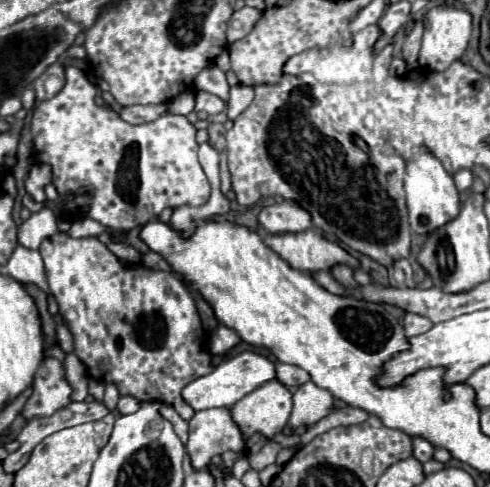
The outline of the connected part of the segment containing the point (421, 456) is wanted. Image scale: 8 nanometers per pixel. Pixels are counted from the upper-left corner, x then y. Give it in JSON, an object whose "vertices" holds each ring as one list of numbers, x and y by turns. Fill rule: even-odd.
{"vertices":[[413,438,413,456,419,460,419,462,427,462,433,458,433,446,423,440,423,438]]}

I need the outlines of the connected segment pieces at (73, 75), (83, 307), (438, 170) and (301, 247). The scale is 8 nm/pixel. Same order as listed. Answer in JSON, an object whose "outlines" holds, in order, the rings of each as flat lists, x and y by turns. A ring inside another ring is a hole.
{"outlines":[[[65,68,65,86,49,100,37,104,31,120,31,134,35,146,35,162,51,166,53,184,61,198,69,198,63,204,65,214,77,216,79,208,87,206,87,218,101,222,109,230,133,230,157,218,165,208,179,206,201,206,209,198,209,182,197,160,195,126,185,116,163,114,155,122,133,126,123,122,115,110,101,108,95,102,97,88,75,68]],[[57,232,41,242,39,252,45,262,51,294,59,304,59,314,73,334,73,352,85,364,89,376,103,384,113,384,121,396,133,396,139,402,157,400,169,404,183,420,189,422,195,410,183,402,181,390,187,382,193,382,213,370,211,354,203,350,205,332,189,288,171,272,123,266,97,238,71,238,65,232]],[[423,148,413,150,413,160,407,164,405,172,405,192,407,192,407,208,409,208,409,224,415,234,429,234,439,226,451,222,459,210,459,192,455,188,453,176,441,166,441,162,425,152]],[[313,230,299,234,267,234,265,242,293,268,303,272,329,270,335,264,347,264,351,268,361,266,353,254]]]}

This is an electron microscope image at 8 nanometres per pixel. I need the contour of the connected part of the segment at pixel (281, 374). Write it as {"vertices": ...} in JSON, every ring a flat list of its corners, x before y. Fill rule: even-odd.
{"vertices":[[277,364,277,380,285,386,301,386,309,380,309,374,299,366,291,364]]}

